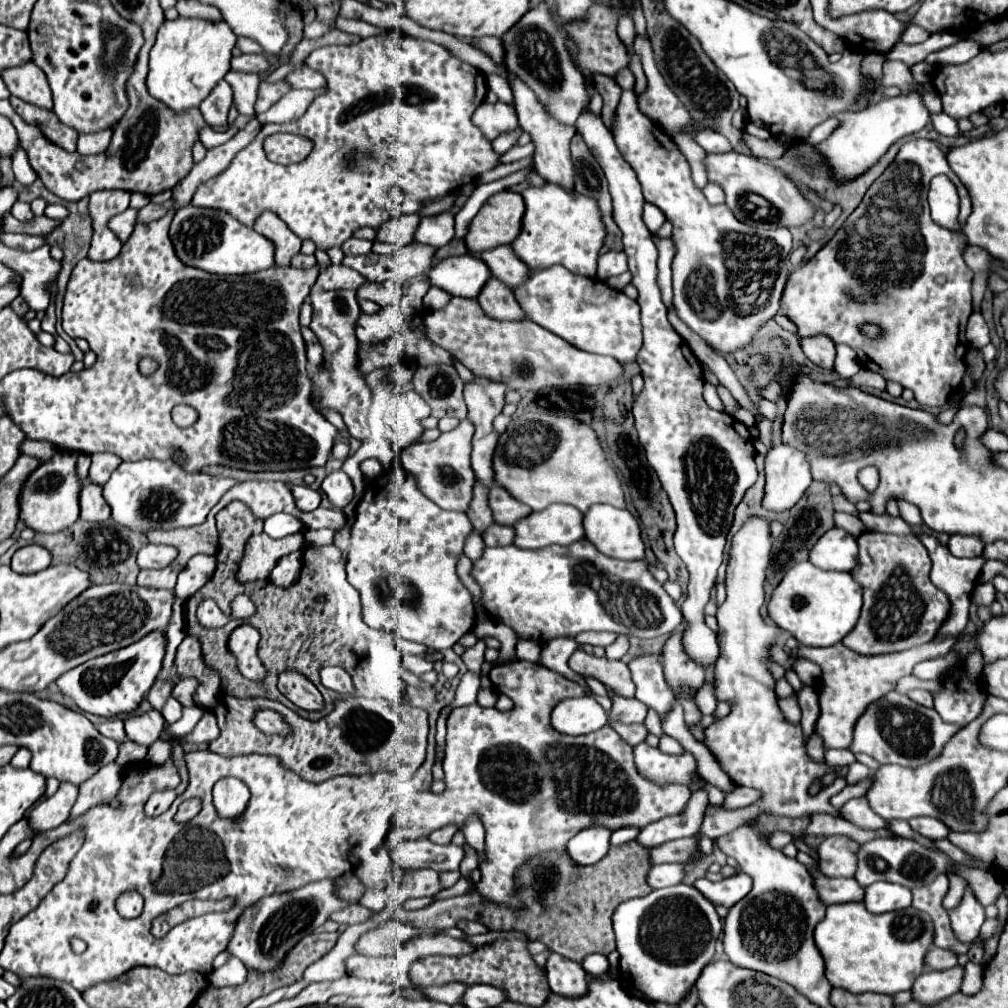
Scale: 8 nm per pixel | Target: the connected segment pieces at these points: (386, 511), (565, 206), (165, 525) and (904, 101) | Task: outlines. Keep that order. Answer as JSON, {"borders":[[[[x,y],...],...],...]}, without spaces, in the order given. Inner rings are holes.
{"borders":[[[[394,463],[382,479],[376,479],[378,493],[364,493],[356,507],[356,523],[352,527],[352,545],[348,553],[348,583],[360,593],[362,619],[368,627],[398,633],[408,641],[424,645],[428,651],[442,651],[452,647],[474,625],[472,595],[456,575],[456,561],[462,553],[464,539],[472,531],[470,519],[440,509],[424,497],[402,465]]],[[[544,183],[542,187],[528,187],[522,191],[526,213],[522,219],[522,231],[512,241],[514,253],[530,269],[548,269],[562,265],[572,273],[596,277],[596,257],[604,243],[604,223],[594,199],[576,193],[572,197],[564,187]]],[[[142,459],[122,463],[104,485],[102,495],[112,509],[112,521],[132,529],[134,533],[146,533],[150,529],[168,531],[204,523],[210,509],[232,485],[236,485],[234,479],[212,477],[206,473],[186,473],[170,461]]],[[[910,93],[910,95],[898,95],[892,99],[870,103],[866,109],[838,115],[838,119],[840,119],[840,127],[826,141],[818,145],[818,151],[826,155],[826,159],[830,161],[834,169],[834,177],[838,181],[844,181],[844,179],[854,179],[862,175],[900,137],[920,131],[930,121],[930,111],[922,103],[920,95]]]]}

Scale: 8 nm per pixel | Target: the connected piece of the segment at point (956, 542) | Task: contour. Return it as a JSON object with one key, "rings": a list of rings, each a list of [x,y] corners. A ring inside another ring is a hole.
{"rings":[[[952,535],[948,542],[948,548],[954,557],[974,558],[982,555],[984,545],[978,537],[966,537],[966,535]]]}

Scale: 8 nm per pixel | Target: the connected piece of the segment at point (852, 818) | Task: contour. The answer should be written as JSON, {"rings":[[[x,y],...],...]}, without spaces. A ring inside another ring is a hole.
{"rings":[[[864,797],[850,799],[850,801],[840,809],[840,813],[842,813],[842,817],[844,817],[846,821],[854,823],[854,825],[860,827],[860,829],[876,831],[876,829],[886,829],[886,827],[888,827],[888,823],[870,809],[870,805],[868,805],[868,801],[866,801]]]}

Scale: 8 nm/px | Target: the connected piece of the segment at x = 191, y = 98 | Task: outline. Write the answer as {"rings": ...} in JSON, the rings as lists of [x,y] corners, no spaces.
{"rings":[[[184,17],[164,21],[150,51],[150,71],[146,77],[148,93],[152,93],[156,101],[168,105],[168,109],[172,109],[174,113],[184,113],[184,109],[198,107],[216,87],[216,83],[224,79],[224,75],[230,71],[230,57],[234,45],[236,35],[224,21],[210,23]]]}

